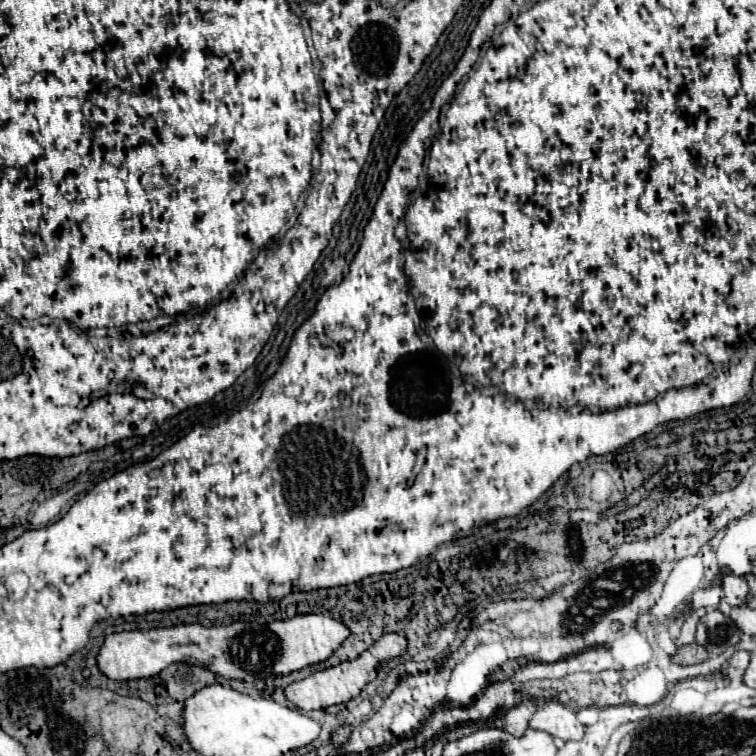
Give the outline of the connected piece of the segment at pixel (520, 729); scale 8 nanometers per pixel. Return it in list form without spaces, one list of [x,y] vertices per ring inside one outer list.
[[[532,699],[520,701],[518,705],[514,705],[512,709],[506,711],[506,715],[504,715],[504,723],[506,725],[504,725],[504,729],[510,735],[514,735],[514,737],[522,737],[522,733],[526,731],[528,721],[534,715],[534,711],[536,711],[536,703]]]

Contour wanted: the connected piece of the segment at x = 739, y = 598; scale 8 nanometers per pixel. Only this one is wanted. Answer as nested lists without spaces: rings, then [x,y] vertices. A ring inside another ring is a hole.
[[[728,573],[728,575],[722,577],[722,595],[724,595],[722,599],[728,605],[732,605],[732,607],[742,605],[746,595],[748,595],[748,585],[746,585],[746,581],[742,577]]]

